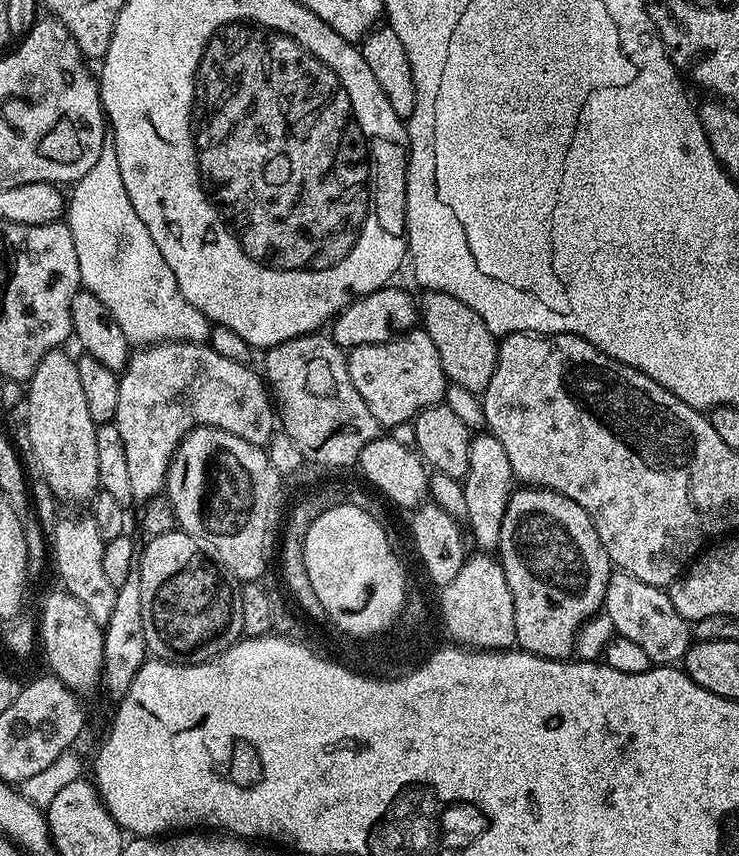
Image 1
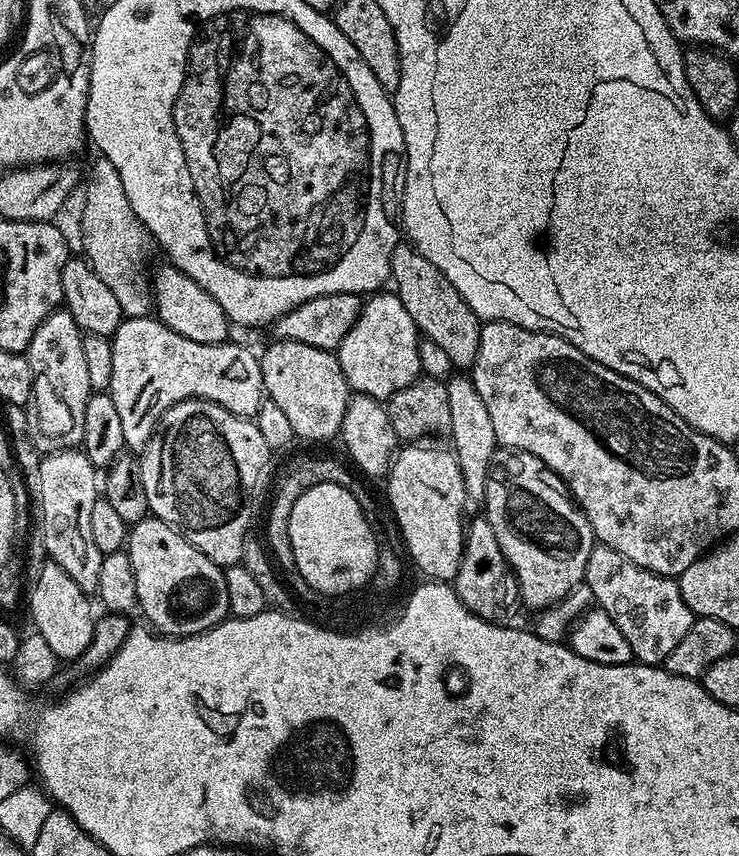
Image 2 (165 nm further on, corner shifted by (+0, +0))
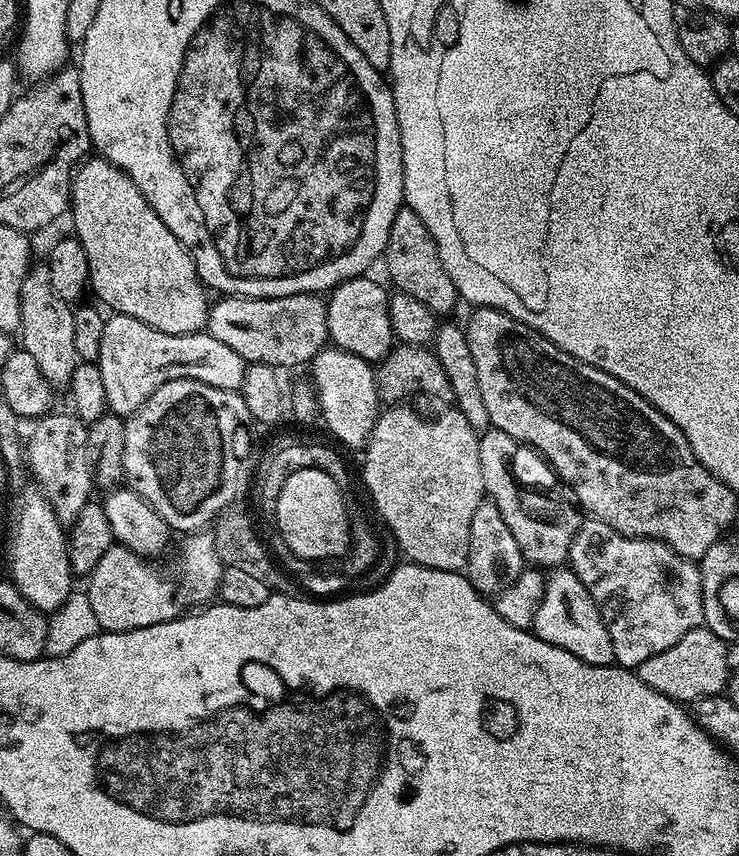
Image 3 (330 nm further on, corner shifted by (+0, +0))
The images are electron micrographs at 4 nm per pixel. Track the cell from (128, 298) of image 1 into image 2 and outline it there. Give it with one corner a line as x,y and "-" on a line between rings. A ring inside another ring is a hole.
96,158
92,164
92,177
88,180
88,189
84,192
84,209
80,212
80,228
84,231
84,252
92,269
114,290
120,309
125,317
146,316
150,312
150,292
144,289
140,281
140,272
136,269
136,260
144,256
144,225
134,214
126,190
122,190
122,178
110,161

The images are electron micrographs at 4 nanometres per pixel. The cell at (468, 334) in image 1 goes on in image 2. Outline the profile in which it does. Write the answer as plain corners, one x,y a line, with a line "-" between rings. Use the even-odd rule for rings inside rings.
401,242
392,255
390,280
393,285
397,284
395,287
402,306
406,306
410,318
414,318
423,339
437,343
450,358
453,369
471,369
478,354
482,321
474,314
474,310
470,310
470,306
466,306
462,294
450,286
450,278
446,278
446,274
442,274
442,270
438,270
438,266
434,266
434,262
413,248
411,243

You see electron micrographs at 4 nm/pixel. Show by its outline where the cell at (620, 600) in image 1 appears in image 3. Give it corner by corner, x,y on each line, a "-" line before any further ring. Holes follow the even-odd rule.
584,518
581,519
580,529
574,534
574,542
570,542
567,563
578,582
582,582
586,590
590,590
594,606
598,606
598,614
602,614
606,634
610,634
610,643
614,646
614,661
621,668
636,669
639,664
646,662
646,658
654,658
654,654
670,650
670,646
674,646
674,642
678,642
682,634
690,634
690,630
704,624
699,567
662,542
623,536
618,534
618,530
614,530
614,526
606,526
606,522

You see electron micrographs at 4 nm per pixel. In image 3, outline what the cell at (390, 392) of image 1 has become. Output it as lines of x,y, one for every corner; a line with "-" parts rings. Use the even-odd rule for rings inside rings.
371,275
356,276
353,280
342,282
338,287
327,293
328,305
328,338
335,347
346,350
358,358
369,362
379,362
392,351
394,337
390,326
390,314
388,313
389,289
384,289
376,280
371,280

